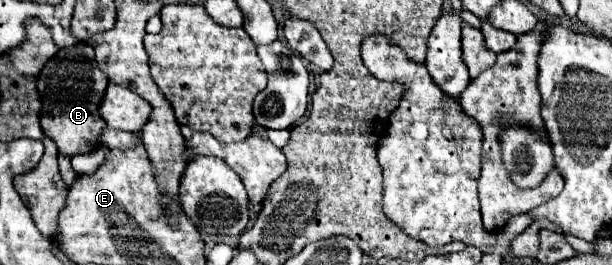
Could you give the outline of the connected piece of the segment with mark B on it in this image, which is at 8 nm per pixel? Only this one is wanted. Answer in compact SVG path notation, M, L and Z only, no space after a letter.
M80 42L74 48L58 50L56 56L50 58L40 70L36 86L42 100L40 126L44 134L56 142L58 152L68 158L94 152L100 146L100 138L106 128L106 122L100 116L100 104L108 86L108 78L94 60L94 48Z

